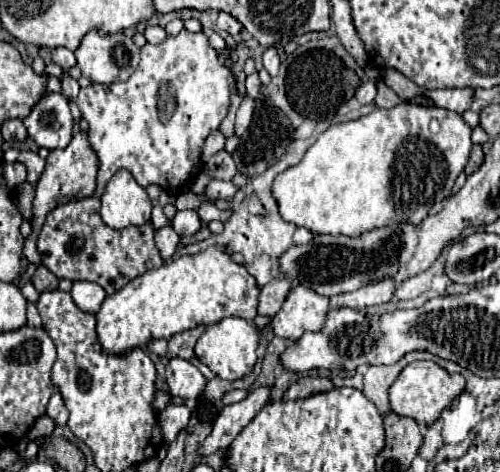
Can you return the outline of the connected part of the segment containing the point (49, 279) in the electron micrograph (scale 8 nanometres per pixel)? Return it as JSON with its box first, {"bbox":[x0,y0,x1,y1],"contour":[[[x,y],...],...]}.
{"bbox":[31,265,59,293],"contour":[[[39,265],[37,267],[37,271],[35,271],[35,275],[33,275],[31,281],[33,281],[33,285],[35,285],[35,289],[39,293],[51,291],[51,289],[57,289],[59,287],[59,279],[45,265]]]}

